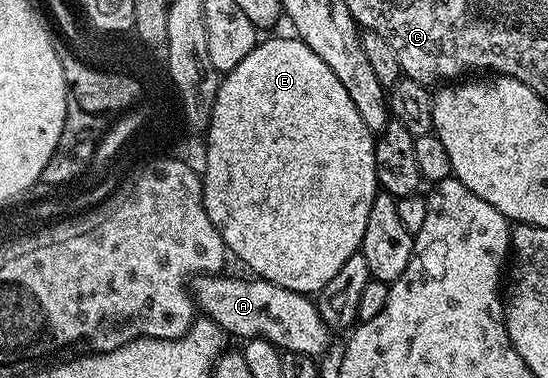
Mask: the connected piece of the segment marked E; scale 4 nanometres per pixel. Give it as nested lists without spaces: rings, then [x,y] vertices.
[[[275,36],[272,40],[260,39],[237,66],[233,66],[231,72],[226,73],[220,79],[219,89],[215,105],[211,111],[211,123],[207,126],[205,139],[207,139],[207,169],[202,169],[203,181],[203,205],[205,214],[209,214],[209,222],[217,226],[217,234],[221,234],[223,244],[228,253],[235,256],[248,268],[248,273],[254,274],[258,279],[268,280],[277,286],[285,286],[285,290],[302,292],[304,294],[318,294],[349,262],[354,252],[363,247],[363,235],[365,234],[365,222],[369,222],[369,209],[373,207],[373,198],[379,188],[379,179],[375,173],[375,141],[376,137],[361,122],[361,114],[357,114],[357,106],[349,99],[345,86],[341,86],[337,74],[305,46],[305,42],[298,38],[287,36]]]

